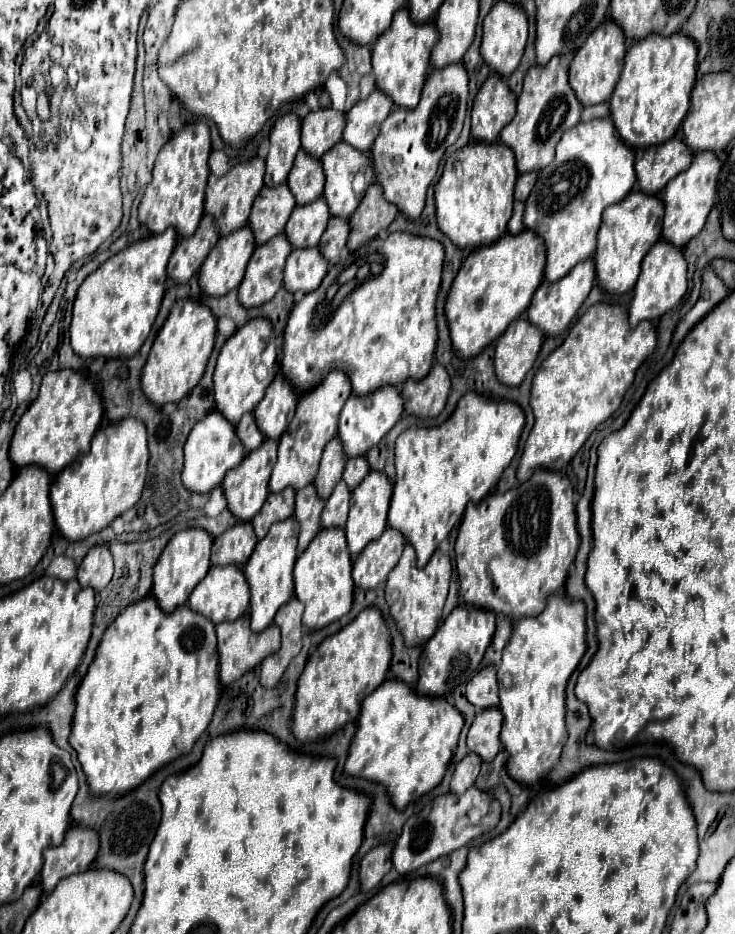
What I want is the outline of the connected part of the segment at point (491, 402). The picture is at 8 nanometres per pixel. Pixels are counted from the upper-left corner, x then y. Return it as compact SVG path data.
M466 393L440 427L408 427L400 433L394 449L396 483L388 525L412 543L418 567L424 567L434 549L450 535L466 505L482 501L498 483L516 455L522 429L524 411L518 403Z

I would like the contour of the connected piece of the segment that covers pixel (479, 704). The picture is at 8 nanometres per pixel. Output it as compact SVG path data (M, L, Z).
M486 665L468 681L466 697L476 709L498 707L498 679L494 665Z

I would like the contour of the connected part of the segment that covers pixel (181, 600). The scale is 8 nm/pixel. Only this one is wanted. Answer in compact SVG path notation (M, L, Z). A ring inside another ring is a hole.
M186 529L176 533L166 549L162 551L156 567L154 567L154 587L152 593L158 599L162 611L174 611L176 607L184 605L194 591L194 587L206 577L210 569L210 549L212 549L212 535L204 529Z

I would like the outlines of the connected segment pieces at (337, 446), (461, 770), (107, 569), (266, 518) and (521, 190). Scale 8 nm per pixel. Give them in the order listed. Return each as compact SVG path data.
M334 437L324 453L322 453L322 461L320 461L320 471L314 479L314 485L316 485L316 491L322 499L328 499L330 493L334 491L336 483L342 479L342 471L344 471L344 465L346 465L348 457L342 449L342 441L338 437Z
M468 753L456 767L454 775L452 775L452 783L450 783L450 789L456 793L456 795L462 795L462 791L466 791L468 787L474 785L476 777L478 777L478 771L480 771L480 765L482 765L482 759L478 759L478 755L474 753Z
M94 545L78 567L78 583L82 583L82 587L100 591L110 583L112 571L114 567L108 545Z
M286 487L280 493L270 493L262 511L252 519L256 537L262 539L272 523L278 523L282 519L288 519L294 515L294 495L296 491L292 487Z
M536 171L522 173L522 175L518 177L516 191L514 191L514 197L516 197L518 201L526 201L526 199L528 199L528 195L530 195L530 191L532 191L534 183L536 183L536 177L538 177L538 173L536 173Z

